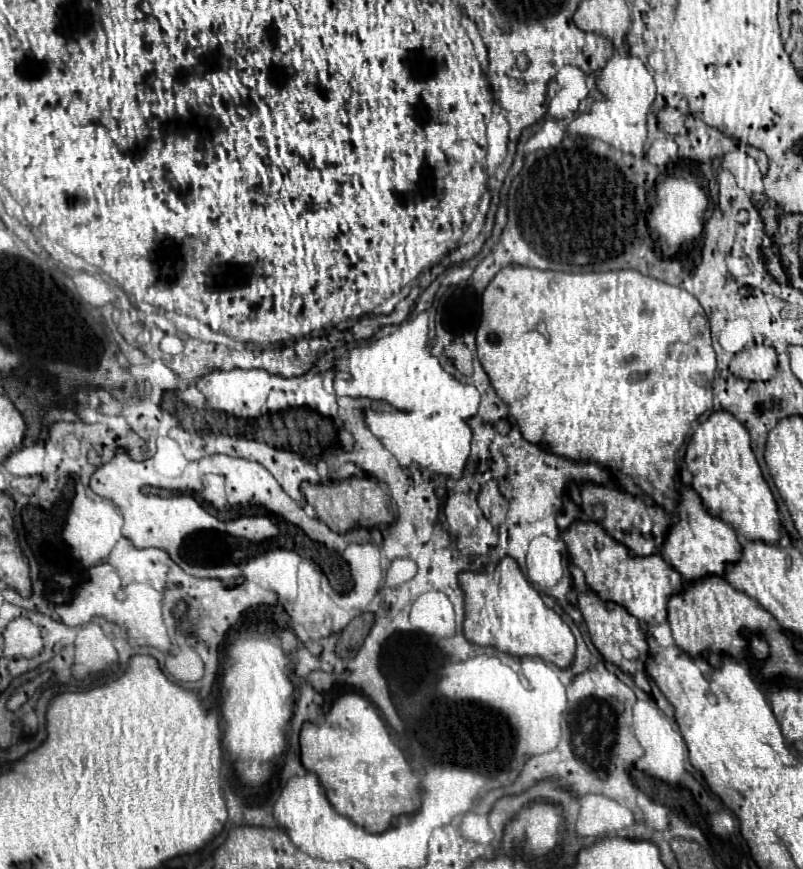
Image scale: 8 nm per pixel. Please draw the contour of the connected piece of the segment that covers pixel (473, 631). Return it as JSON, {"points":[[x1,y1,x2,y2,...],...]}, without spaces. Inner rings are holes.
{"points":[[514,558,498,562,492,574,464,572,460,586,466,594,466,620,464,636,478,646,492,646,504,654,526,658,538,656,558,668,570,668,574,662,576,640,568,624,544,604,542,596,526,580]]}

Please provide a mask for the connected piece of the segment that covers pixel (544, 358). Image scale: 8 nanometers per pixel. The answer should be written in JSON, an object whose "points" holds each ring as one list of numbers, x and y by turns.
{"points":[[506,266,506,268,502,268,502,270,494,276,494,280,488,284,488,288,486,288,484,296,482,296,482,322,480,322,478,332,476,332,476,346,478,346,478,358,480,358,482,366,484,366,484,370,488,372,490,382,492,382,492,386,494,386,494,390,496,390,496,394,508,404,510,416,518,422,520,432,522,432,522,436,524,436,528,442,538,444,538,446,542,446,546,452,552,452,552,454,562,456,562,458,568,458,568,460,572,460,572,462,594,462,594,464,610,466,612,470,618,470,618,472,622,472,622,474,634,478,634,482,636,482,646,494,650,494,650,496,654,498,654,502,656,502,660,508,664,508,668,514,672,514,672,516,676,514,676,506,678,506,678,498,680,498,678,488,676,488,676,486,678,486,678,484,676,484,676,454,678,454,680,446,682,446,684,440,686,440,686,434,688,434,688,430,690,430,690,424,692,424,694,420,698,420,706,410,712,408,712,380,714,380,714,370,716,370,716,354,714,354,712,340,710,340,708,316,706,316,706,312,702,310,700,302,698,302,690,292,686,292,686,290,682,290,682,288,676,288,676,286,670,286,670,284,664,284,664,282,658,282,658,280,654,280,654,278,648,278,648,276,644,276,644,274,636,272,636,270,570,274,570,272,552,272,552,270,544,272,544,270,536,270,536,268,526,268,526,266]]}

